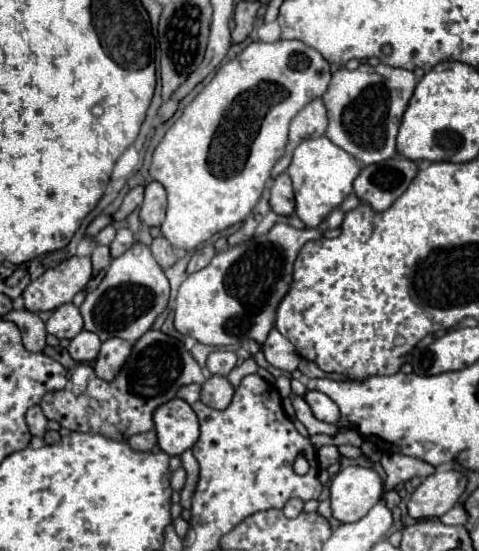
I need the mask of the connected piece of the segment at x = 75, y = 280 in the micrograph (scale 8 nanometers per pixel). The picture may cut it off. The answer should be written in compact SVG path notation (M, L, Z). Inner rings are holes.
M72 256L58 266L46 270L38 280L30 282L22 292L24 308L30 312L52 312L86 288L92 276L90 258Z

